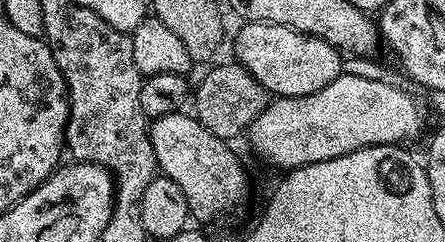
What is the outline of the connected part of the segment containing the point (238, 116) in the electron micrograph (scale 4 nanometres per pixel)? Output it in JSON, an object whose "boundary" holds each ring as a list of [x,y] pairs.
{"boundary":[[[238,62],[230,63],[211,66],[216,68],[208,70],[207,77],[200,82],[199,88],[197,84],[193,92],[195,119],[205,126],[205,130],[209,130],[209,134],[217,134],[217,138],[228,142],[234,141],[234,136],[242,137],[257,114],[261,114],[269,103],[265,86],[261,86],[261,82],[257,82],[257,78],[253,78],[253,74],[249,74]]]}

